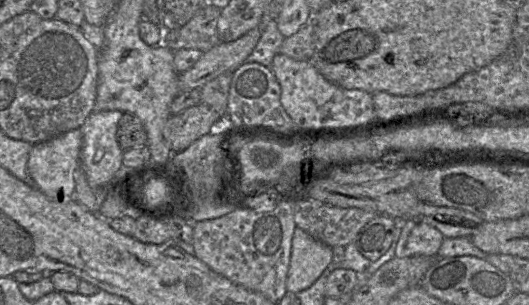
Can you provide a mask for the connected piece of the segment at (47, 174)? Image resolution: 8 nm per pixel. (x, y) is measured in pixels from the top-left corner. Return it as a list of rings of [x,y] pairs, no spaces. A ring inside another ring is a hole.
[[[74,129],[51,140],[35,144],[29,155],[28,172],[35,187],[56,201],[71,201],[75,190],[75,172],[80,167],[82,132]]]

